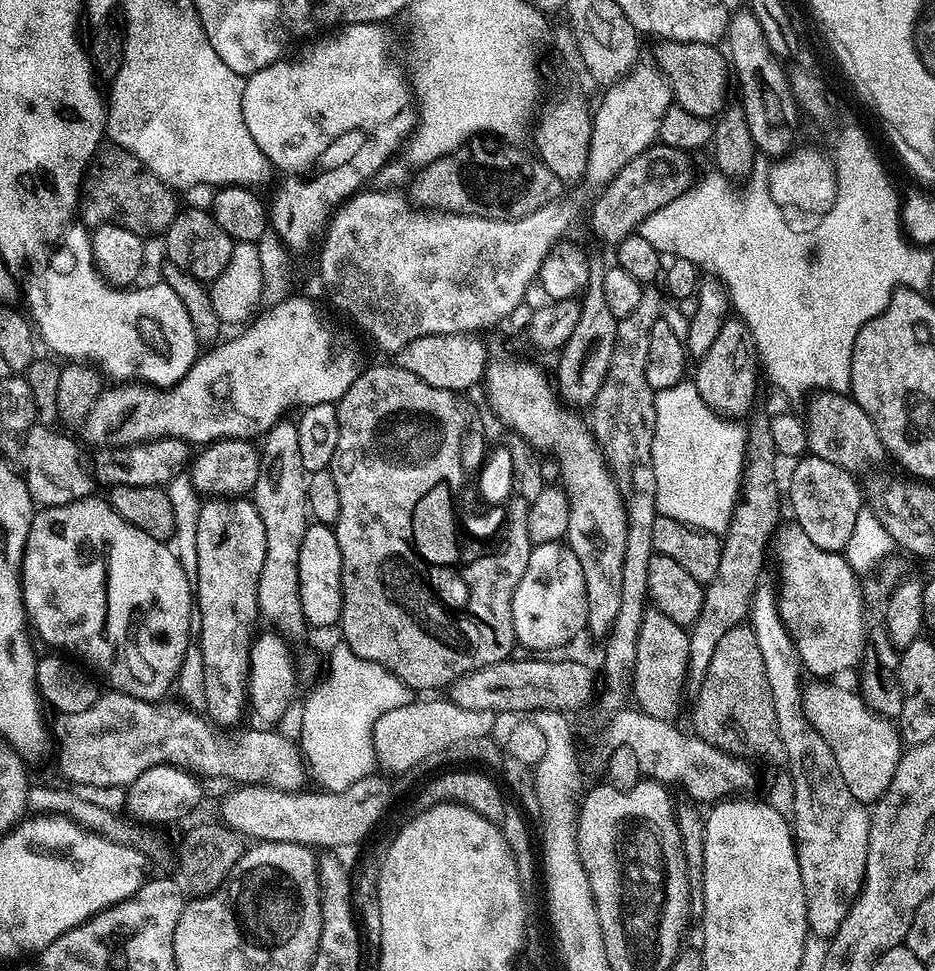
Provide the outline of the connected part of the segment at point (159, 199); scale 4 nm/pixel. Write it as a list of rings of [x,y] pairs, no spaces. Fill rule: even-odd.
[[[109,143],[107,146],[101,146],[97,148],[94,155],[92,155],[92,161],[89,162],[87,170],[84,172],[84,181],[80,184],[80,203],[78,205],[78,220],[83,224],[85,228],[89,230],[95,230],[98,227],[106,226],[118,226],[124,230],[132,231],[134,234],[143,238],[149,238],[149,236],[159,237],[161,234],[168,231],[170,222],[174,222],[176,213],[178,211],[178,203],[176,204],[177,193],[168,185],[163,184],[161,180],[154,175],[152,171],[147,168],[142,162],[138,162],[138,158],[134,158],[134,154],[130,154],[126,150],[122,150],[117,144]]]

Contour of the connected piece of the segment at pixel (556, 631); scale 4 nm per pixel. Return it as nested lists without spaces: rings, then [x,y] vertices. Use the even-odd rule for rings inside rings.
[[[533,547],[526,574],[522,574],[512,599],[512,621],[517,645],[521,649],[533,648],[536,654],[548,654],[551,648],[560,648],[570,643],[588,626],[585,596],[582,566],[576,564],[576,555],[571,548]]]

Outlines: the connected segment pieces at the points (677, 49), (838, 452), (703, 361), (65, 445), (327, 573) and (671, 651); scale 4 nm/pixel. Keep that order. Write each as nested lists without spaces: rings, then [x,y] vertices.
[[[660,40],[657,45],[654,60],[664,77],[668,79],[673,101],[695,116],[705,118],[719,116],[729,103],[730,64],[725,53],[717,45],[702,42]]]
[[[824,390],[812,398],[806,415],[807,451],[811,455],[826,458],[826,462],[834,462],[834,466],[842,466],[853,474],[859,473],[859,468],[874,460],[885,459],[884,443],[880,440],[874,422],[851,395]]]
[[[729,318],[725,320],[718,338],[706,350],[706,354],[699,357],[696,368],[696,377],[694,383],[698,394],[702,394],[702,402],[710,406],[719,416],[725,418],[740,418],[736,416],[747,417],[753,411],[752,403],[756,400],[756,370],[758,374],[758,357],[756,355],[756,339],[752,336],[751,330],[739,318]]]
[[[35,423],[32,429],[22,437],[22,452],[24,448],[24,468],[22,475],[24,481],[28,483],[28,489],[32,495],[33,505],[45,508],[62,508],[64,505],[75,500],[87,500],[93,495],[92,492],[98,488],[98,480],[93,469],[84,461],[84,452],[68,436],[63,436],[60,432],[55,432],[55,427],[47,424]]]
[[[317,522],[309,523],[306,534],[302,534],[302,550],[298,550],[298,582],[300,583],[300,597],[302,598],[302,614],[313,629],[328,628],[339,625],[340,615],[342,614],[342,550],[338,550],[338,538],[336,537],[335,527]]]
[[[645,611],[630,685],[631,695],[636,695],[635,707],[659,720],[675,721],[686,688],[689,658],[690,642],[685,625],[666,618],[661,612]]]

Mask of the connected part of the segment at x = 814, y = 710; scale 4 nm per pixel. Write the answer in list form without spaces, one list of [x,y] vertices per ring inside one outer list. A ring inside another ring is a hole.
[[[812,682],[803,689],[804,713],[822,734],[826,746],[834,754],[838,762],[838,770],[842,770],[842,782],[846,782],[846,790],[854,794],[866,806],[875,804],[886,786],[890,786],[890,778],[894,778],[894,770],[900,761],[902,737],[894,727],[891,719],[877,715],[864,702],[864,697],[848,688],[839,688],[836,682]]]

